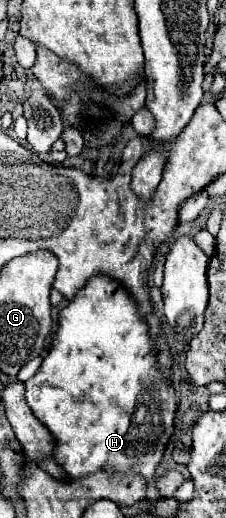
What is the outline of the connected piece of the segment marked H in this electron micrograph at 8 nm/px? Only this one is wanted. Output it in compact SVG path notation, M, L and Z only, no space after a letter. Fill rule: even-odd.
M93 276L87 282L87 286L61 310L61 314L59 314L59 328L57 328L57 332L53 336L51 350L49 350L47 358L43 360L41 368L37 370L37 374L25 382L25 388L27 388L27 404L29 404L29 408L33 410L37 420L53 436L53 442L55 442L53 444L53 458L63 468L63 472L67 474L67 478L71 482L79 480L83 476L89 476L93 472L99 472L99 470L105 470L105 472L111 472L111 474L113 472L139 474L139 476L145 478L147 484L155 478L155 468L161 462L163 452L165 452L165 448L167 448L167 444L169 444L169 440L173 436L173 418L175 418L175 410L177 410L177 396L175 396L173 384L169 384L161 376L157 366L155 366L155 348L151 346L151 340L149 340L149 334L147 334L147 326L145 326L143 318L137 312L135 300L119 284L115 284L111 278L107 278L107 276Z

